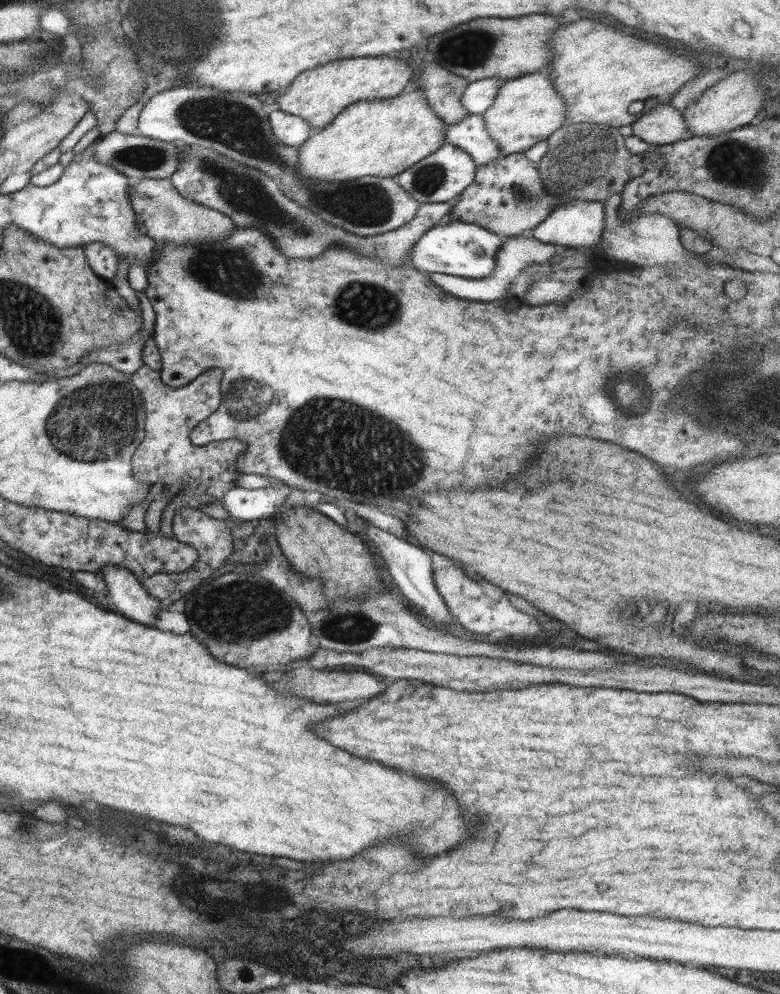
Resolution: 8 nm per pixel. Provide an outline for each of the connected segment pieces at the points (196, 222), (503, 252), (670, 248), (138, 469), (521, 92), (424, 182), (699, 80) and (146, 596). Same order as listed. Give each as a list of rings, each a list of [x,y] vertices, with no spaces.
[[[128,177],[130,203],[137,220],[141,220],[142,231],[156,244],[169,242],[199,244],[228,235],[235,227],[229,217],[205,208],[203,205],[184,199],[167,178]]]
[[[517,235],[516,237],[505,238],[504,243],[495,253],[495,268],[489,276],[485,278],[477,278],[477,280],[469,280],[469,278],[459,278],[457,276],[448,276],[438,273],[425,273],[431,284],[435,284],[437,288],[441,288],[441,292],[457,298],[457,300],[467,300],[467,302],[494,302],[503,299],[507,287],[519,277],[519,274],[525,270],[525,267],[531,265],[541,265],[541,267],[549,264],[550,257],[554,256],[554,245],[543,244],[531,238],[529,235]]]
[[[611,194],[604,201],[604,226],[598,245],[598,254],[609,262],[621,262],[635,267],[659,267],[687,263],[688,252],[680,243],[679,228],[670,218],[657,212],[642,214],[636,220],[618,224],[616,214],[620,201],[620,194]]]
[[[145,365],[128,375],[145,411],[144,437],[131,455],[130,475],[139,482],[151,485],[159,481],[161,494],[167,503],[173,502],[173,510],[219,506],[223,495],[237,487],[240,472],[236,460],[246,451],[245,441],[229,439],[198,447],[189,440],[191,429],[205,420],[221,403],[221,377],[219,369],[209,369],[189,384],[171,388],[162,383],[158,371]]]
[[[534,72],[509,79],[498,87],[492,106],[484,110],[483,117],[488,135],[497,143],[504,156],[525,152],[534,144],[546,140],[566,121],[566,104],[553,88],[551,77]]]
[[[445,143],[433,154],[426,156],[394,176],[396,183],[419,204],[444,203],[455,200],[473,182],[476,171],[473,159],[458,146]]]
[[[711,68],[703,74],[699,74],[697,78],[693,78],[691,82],[686,82],[671,98],[670,105],[678,110],[680,113],[684,112],[686,106],[691,104],[712,86],[715,86],[717,82],[723,80],[731,70],[717,70],[717,68]]]
[[[108,564],[104,566],[100,572],[103,577],[106,586],[106,598],[110,599],[115,605],[115,608],[120,612],[123,618],[136,622],[137,624],[143,624],[149,626],[154,620],[158,612],[161,611],[167,605],[152,597],[143,587],[141,582],[136,579],[129,570],[121,566],[114,566]]]

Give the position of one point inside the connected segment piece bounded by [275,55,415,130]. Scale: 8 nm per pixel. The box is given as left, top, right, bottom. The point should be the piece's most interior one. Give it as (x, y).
(317, 96)

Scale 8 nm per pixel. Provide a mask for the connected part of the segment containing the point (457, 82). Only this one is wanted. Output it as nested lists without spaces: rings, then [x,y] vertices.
[[[431,62],[429,64],[423,64],[422,67],[423,71],[421,71],[417,83],[419,85],[418,88],[424,92],[426,103],[429,104],[433,109],[433,112],[441,119],[441,122],[446,127],[450,126],[450,124],[461,122],[467,115],[469,115],[469,111],[463,108],[460,101],[468,82],[464,78],[461,78]]]

